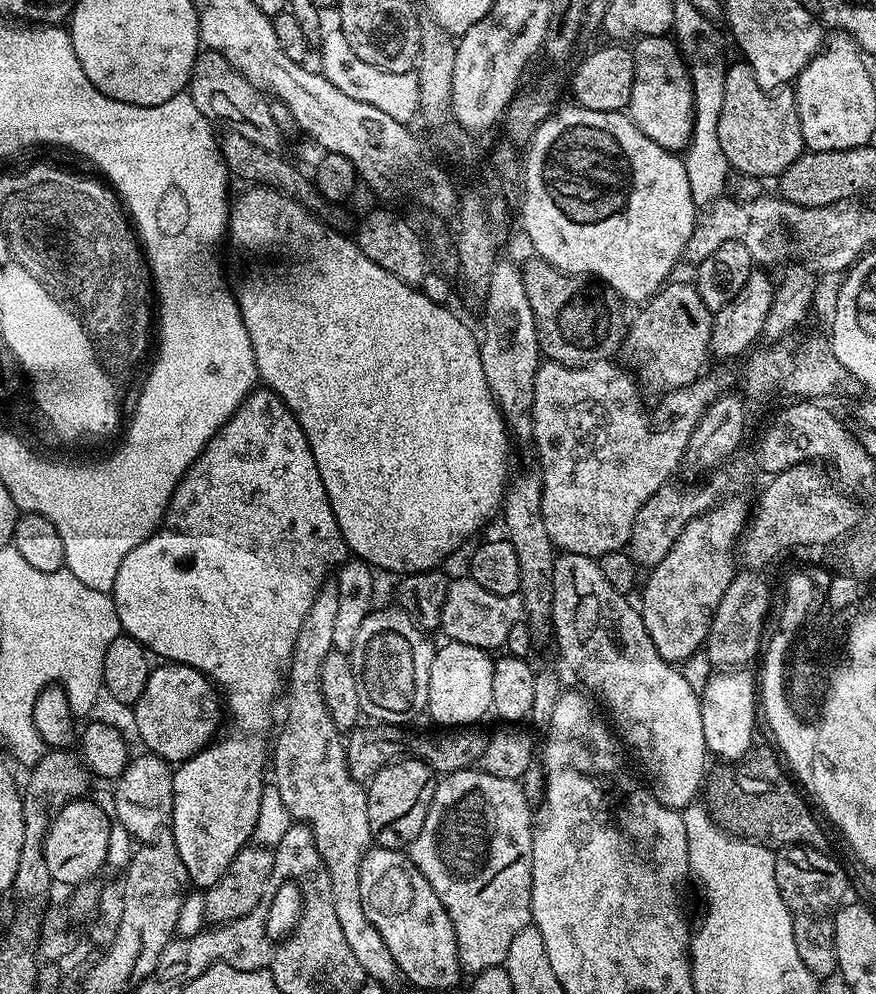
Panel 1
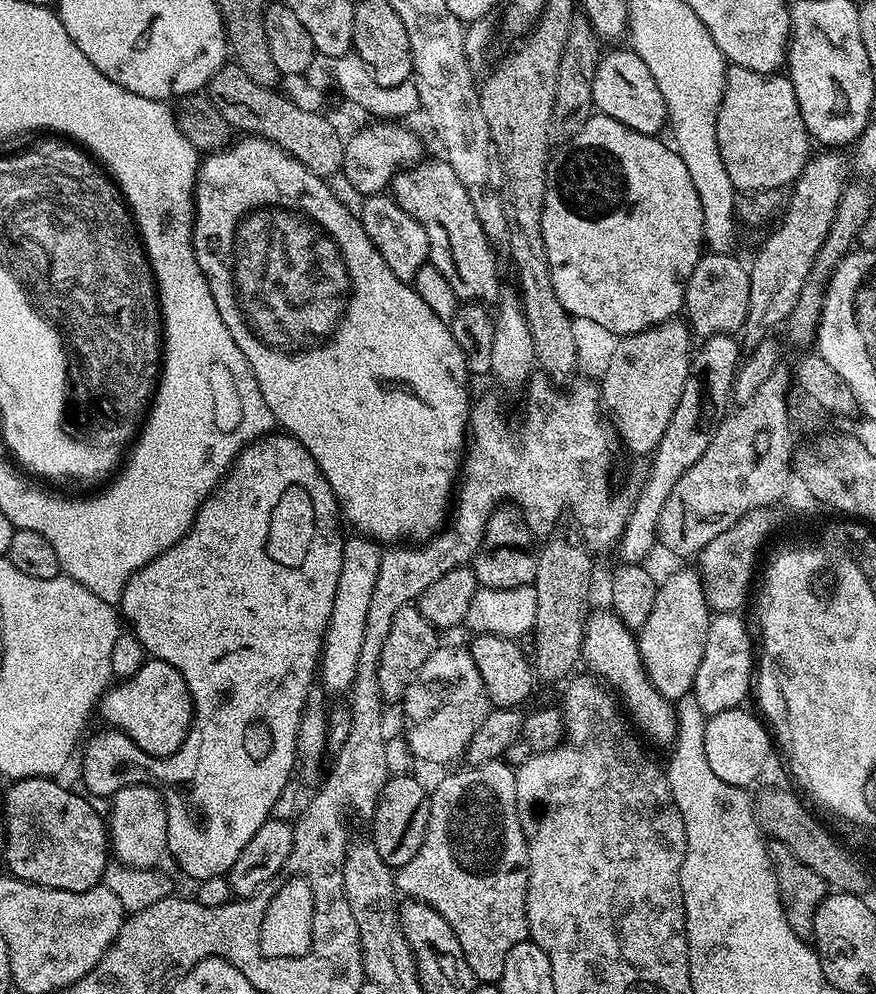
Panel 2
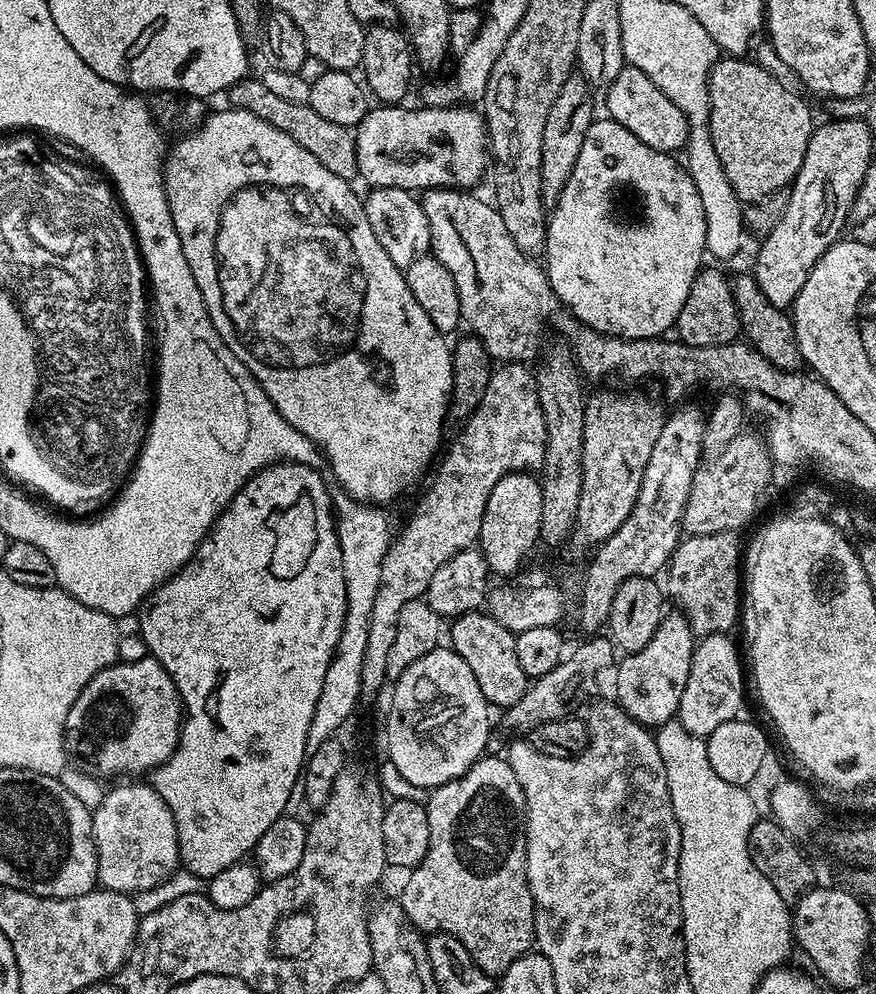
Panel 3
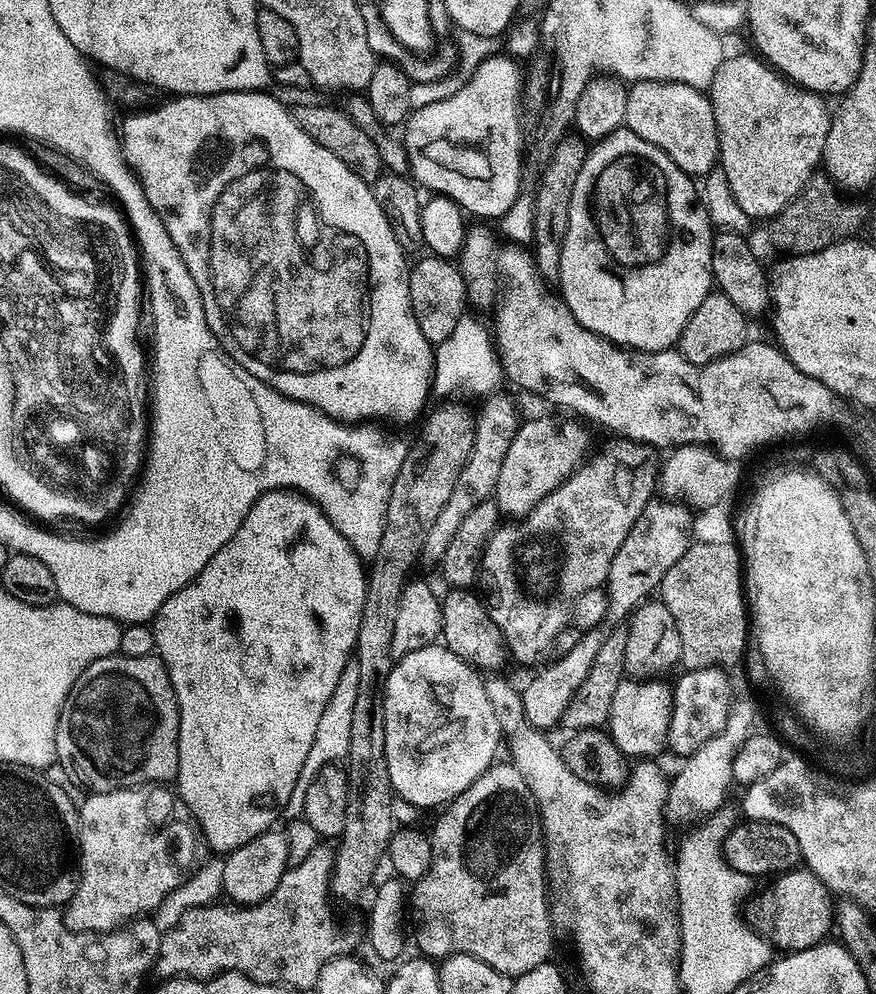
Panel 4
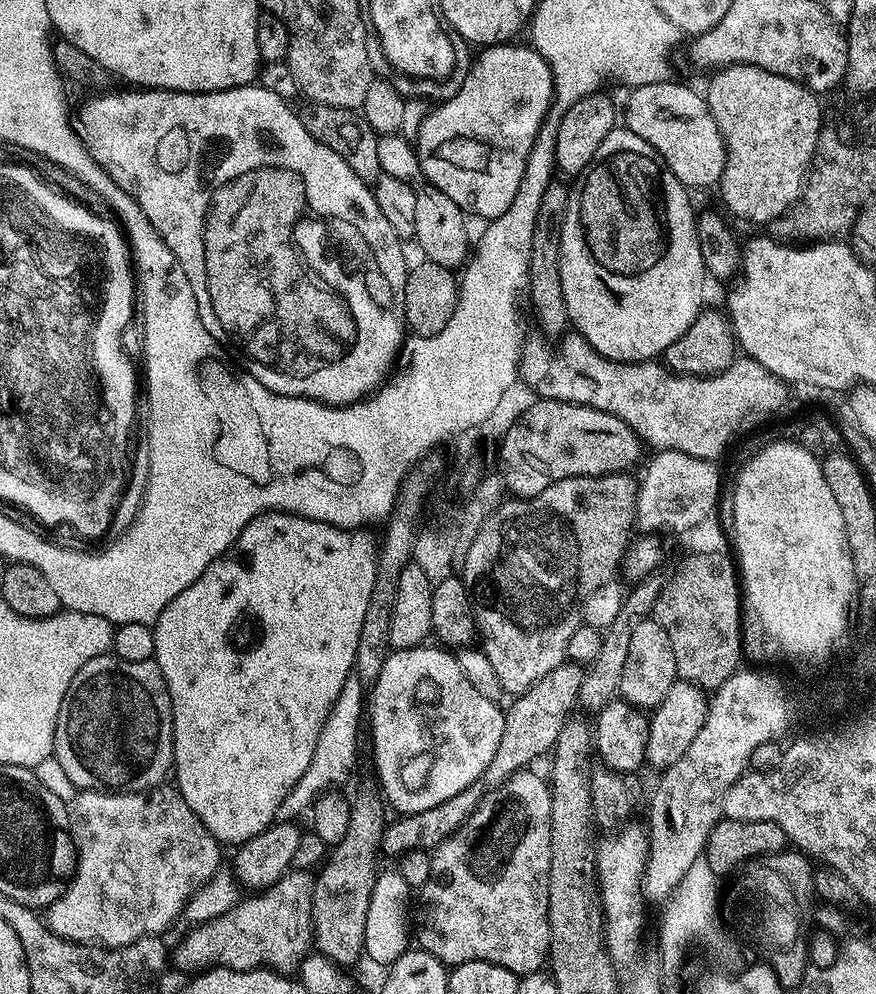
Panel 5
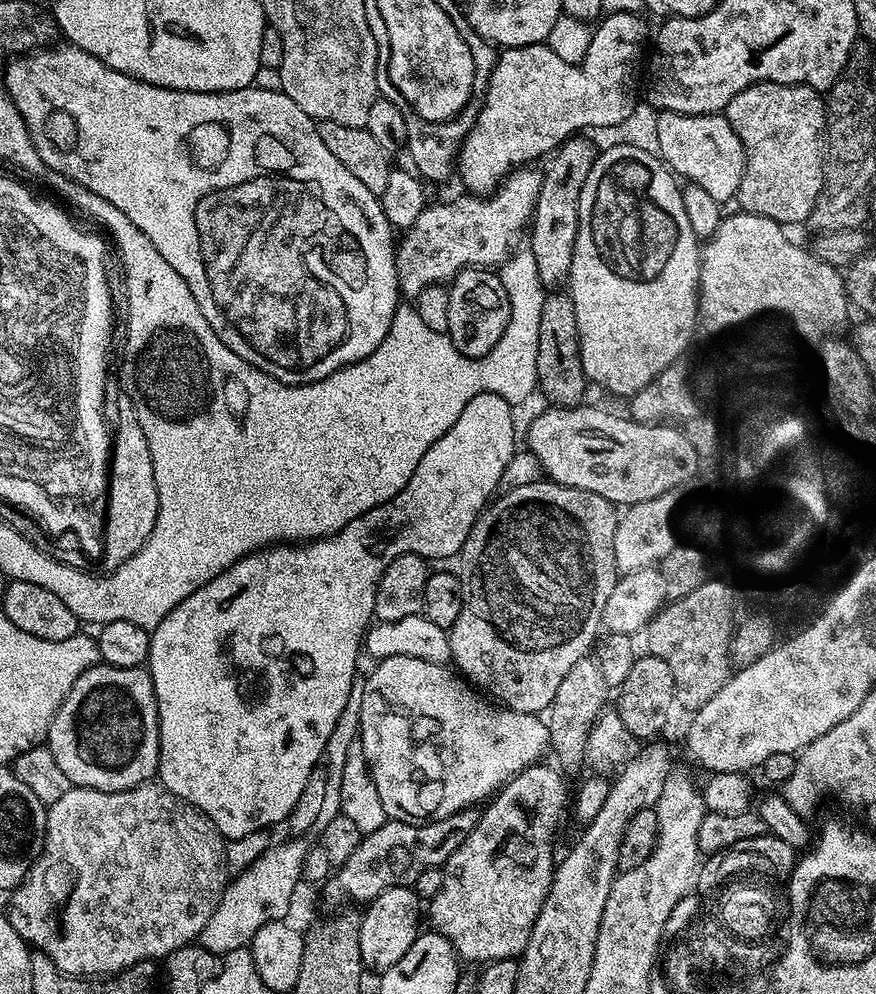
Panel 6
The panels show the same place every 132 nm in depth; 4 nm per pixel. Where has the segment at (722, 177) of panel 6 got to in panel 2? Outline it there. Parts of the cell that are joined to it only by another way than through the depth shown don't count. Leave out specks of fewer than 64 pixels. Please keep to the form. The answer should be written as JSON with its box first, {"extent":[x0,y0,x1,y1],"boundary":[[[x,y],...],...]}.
{"extent":[592,47,669,137],"boundary":[[[631,47],[616,48],[613,52],[605,51],[598,62],[598,70],[594,70],[594,94],[592,107],[599,115],[609,116],[630,130],[638,130],[638,134],[659,137],[669,123],[668,107],[662,98],[662,90],[658,90],[658,82],[654,82],[654,74],[638,58]]]}

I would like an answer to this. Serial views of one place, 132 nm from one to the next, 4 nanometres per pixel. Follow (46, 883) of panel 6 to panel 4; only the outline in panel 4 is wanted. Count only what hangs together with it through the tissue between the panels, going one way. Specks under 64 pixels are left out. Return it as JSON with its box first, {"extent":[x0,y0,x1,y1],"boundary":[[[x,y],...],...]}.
{"extent":[62,786,198,932],"boundary":[[[137,786],[135,788],[115,788],[113,792],[92,792],[88,794],[85,798],[85,804],[78,808],[80,813],[80,835],[78,837],[80,841],[80,883],[76,886],[76,893],[72,895],[72,899],[68,901],[66,907],[63,909],[62,915],[64,917],[64,924],[67,925],[68,928],[74,930],[75,932],[109,932],[112,929],[123,925],[125,922],[129,920],[133,920],[135,918],[143,917],[145,914],[152,914],[159,906],[160,903],[163,902],[163,899],[166,898],[171,891],[175,890],[176,887],[182,886],[185,879],[188,876],[191,876],[194,869],[197,867],[198,859],[196,860],[196,836],[198,840],[198,828],[192,819],[192,812],[184,805],[184,801],[180,799],[179,795],[171,787],[168,786]]]}

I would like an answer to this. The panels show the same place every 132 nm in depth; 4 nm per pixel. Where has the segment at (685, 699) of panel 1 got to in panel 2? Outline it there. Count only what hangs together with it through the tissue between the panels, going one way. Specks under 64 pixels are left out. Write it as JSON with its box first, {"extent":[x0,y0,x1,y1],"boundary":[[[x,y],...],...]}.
{"extent":[582,611,676,745],"boundary":[[[593,611],[585,620],[582,660],[583,663],[588,663],[589,673],[599,677],[613,693],[621,692],[624,695],[623,707],[626,712],[628,707],[627,715],[631,723],[645,737],[648,735],[656,744],[671,745],[676,739],[676,705],[662,694],[658,694],[658,690],[648,681],[644,663],[640,660],[640,645],[637,637],[633,629],[626,627],[615,612]]]}

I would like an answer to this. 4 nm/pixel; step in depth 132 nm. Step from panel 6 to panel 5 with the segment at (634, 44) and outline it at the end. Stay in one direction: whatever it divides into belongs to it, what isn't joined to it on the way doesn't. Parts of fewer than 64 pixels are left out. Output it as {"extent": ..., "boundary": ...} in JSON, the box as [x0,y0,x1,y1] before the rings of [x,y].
{"extent":[414,42,554,222],"boundary":[[[520,42],[481,47],[460,89],[445,104],[425,115],[414,143],[423,179],[452,198],[469,217],[481,216],[484,222],[506,214],[510,202],[514,202],[518,182],[522,182],[522,170],[526,170],[526,158],[530,158],[536,135],[554,103],[552,71],[548,69],[548,61],[543,60],[535,48],[523,48],[516,43]]]}

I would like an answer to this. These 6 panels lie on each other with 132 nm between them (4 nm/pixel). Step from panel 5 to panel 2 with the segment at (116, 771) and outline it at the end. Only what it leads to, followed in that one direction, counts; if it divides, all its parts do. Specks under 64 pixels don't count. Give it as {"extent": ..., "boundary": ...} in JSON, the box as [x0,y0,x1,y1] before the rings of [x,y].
{"extent":[98,658,192,758],"boundary":[[[151,658],[145,659],[144,665],[134,675],[123,677],[105,691],[98,705],[98,716],[99,712],[101,718],[108,723],[105,725],[123,734],[129,741],[132,739],[144,751],[141,753],[152,758],[163,758],[174,754],[180,749],[186,734],[192,729],[192,695],[182,674],[178,674],[174,666]]]}

